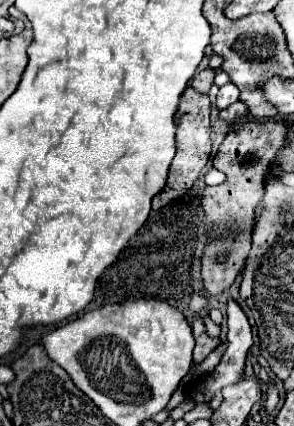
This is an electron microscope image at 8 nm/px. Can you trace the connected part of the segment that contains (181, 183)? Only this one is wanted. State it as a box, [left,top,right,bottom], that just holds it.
[153,85,211,209]

